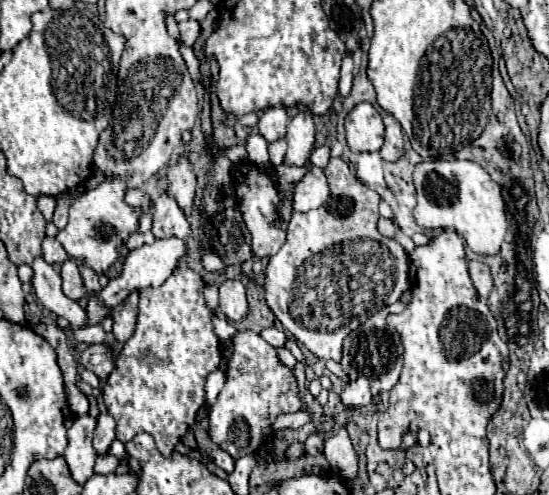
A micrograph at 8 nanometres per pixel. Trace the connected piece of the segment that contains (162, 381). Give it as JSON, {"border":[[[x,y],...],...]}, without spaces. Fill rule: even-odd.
{"border":[[[175,268],[173,274],[163,282],[163,286],[159,288],[143,288],[139,290],[139,316],[137,316],[137,326],[135,326],[135,332],[133,336],[125,342],[121,354],[115,358],[115,368],[113,372],[109,374],[107,378],[107,384],[103,386],[103,402],[107,406],[107,412],[115,418],[117,422],[117,440],[121,440],[123,444],[129,442],[133,436],[141,434],[141,432],[147,432],[155,438],[155,444],[157,444],[157,450],[163,454],[163,456],[171,456],[173,454],[173,448],[175,444],[185,436],[189,424],[195,422],[197,418],[197,412],[199,408],[205,404],[205,380],[211,372],[215,372],[219,368],[219,362],[221,362],[221,344],[213,332],[213,324],[211,324],[211,314],[205,306],[205,300],[203,300],[203,288],[205,288],[205,282],[201,280],[201,276],[197,272],[193,272],[191,268]]]}

